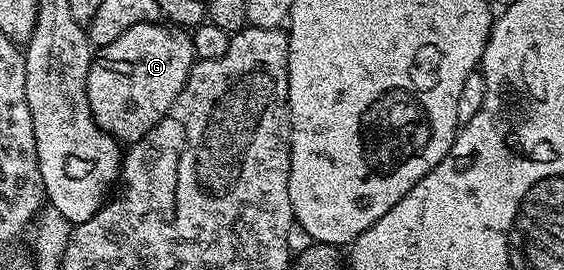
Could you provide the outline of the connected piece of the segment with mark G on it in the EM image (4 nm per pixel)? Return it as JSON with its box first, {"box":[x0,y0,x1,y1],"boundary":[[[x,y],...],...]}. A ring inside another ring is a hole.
{"box":[86,21,196,144],"boundary":[[[164,21],[130,25],[130,29],[126,29],[118,41],[110,41],[110,45],[99,48],[88,66],[86,93],[94,121],[121,144],[136,143],[143,135],[150,133],[150,129],[154,129],[154,125],[166,117],[174,101],[178,101],[178,93],[182,93],[186,77],[190,77],[190,69],[196,60],[191,34],[185,28],[173,27]]]}

